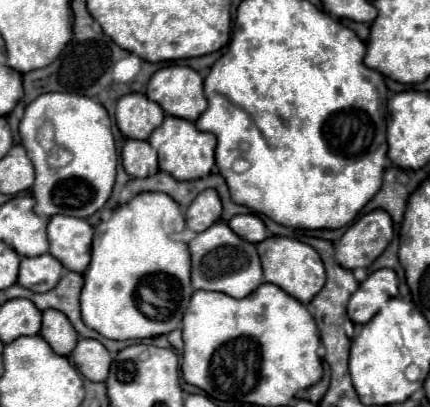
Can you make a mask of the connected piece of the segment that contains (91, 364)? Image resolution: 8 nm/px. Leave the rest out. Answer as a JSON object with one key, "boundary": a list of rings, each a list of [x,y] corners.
{"boundary":[[[79,339],[71,353],[73,363],[89,381],[105,381],[111,365],[109,351],[97,339]]]}

